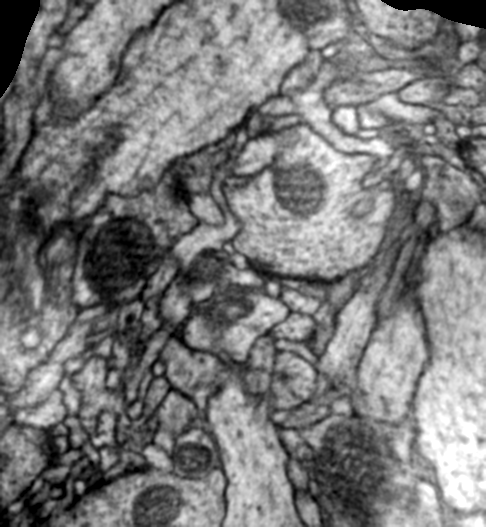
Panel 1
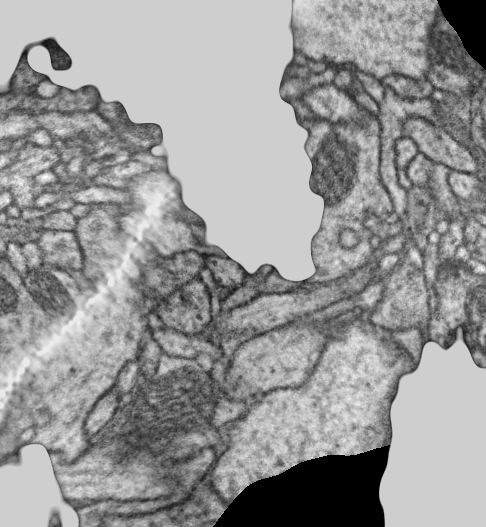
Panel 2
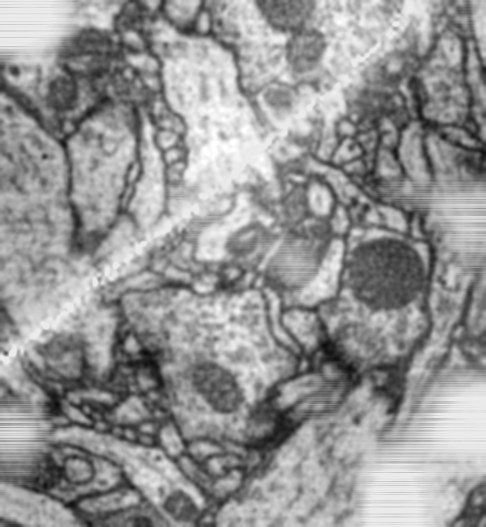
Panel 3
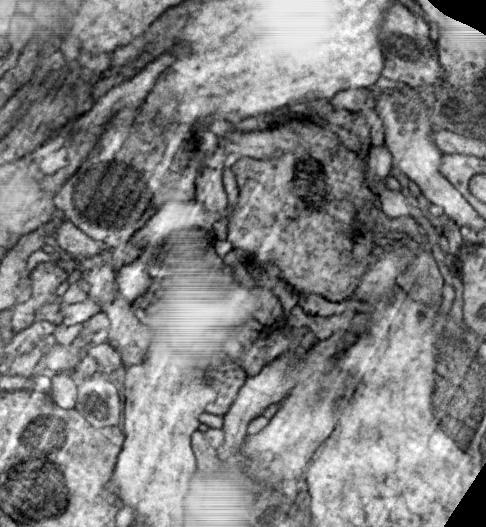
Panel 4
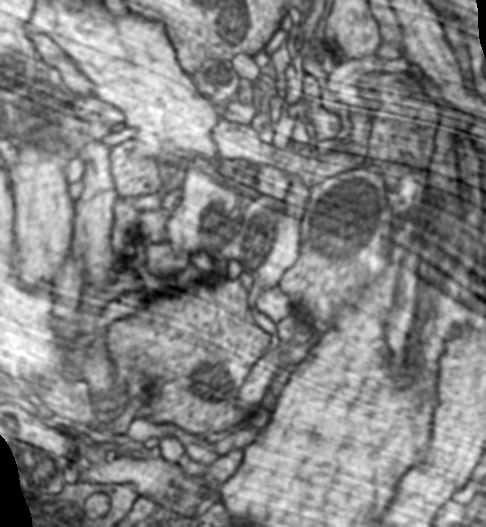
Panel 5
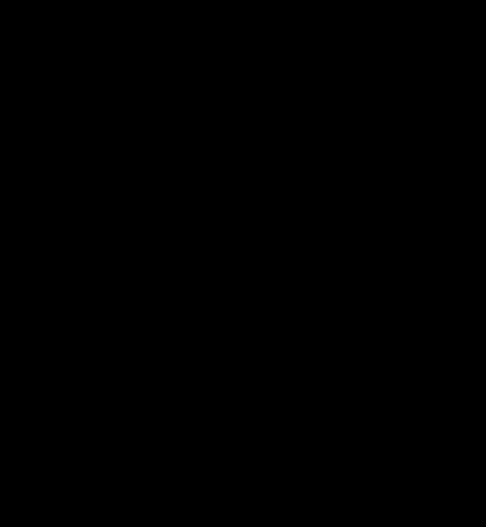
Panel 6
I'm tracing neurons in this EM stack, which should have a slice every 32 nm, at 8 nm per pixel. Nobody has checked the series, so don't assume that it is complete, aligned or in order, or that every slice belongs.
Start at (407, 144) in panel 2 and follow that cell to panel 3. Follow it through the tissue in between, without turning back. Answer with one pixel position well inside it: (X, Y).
(169, 437)

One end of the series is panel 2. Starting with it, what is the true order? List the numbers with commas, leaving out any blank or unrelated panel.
2, 1, 5, 4, 3

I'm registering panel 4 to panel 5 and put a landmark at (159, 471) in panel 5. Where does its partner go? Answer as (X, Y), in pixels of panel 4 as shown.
(404, 151)

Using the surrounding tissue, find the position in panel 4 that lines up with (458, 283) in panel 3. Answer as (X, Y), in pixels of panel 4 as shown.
(54, 151)

